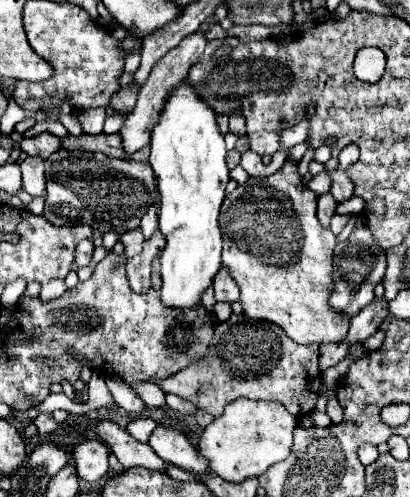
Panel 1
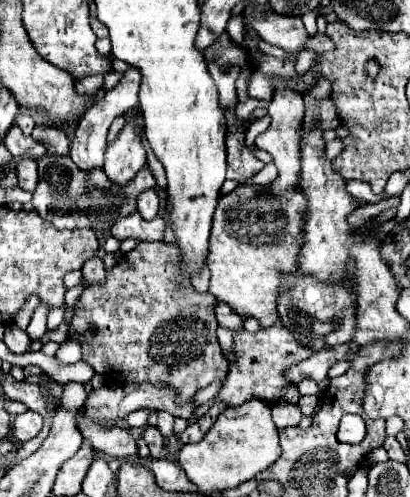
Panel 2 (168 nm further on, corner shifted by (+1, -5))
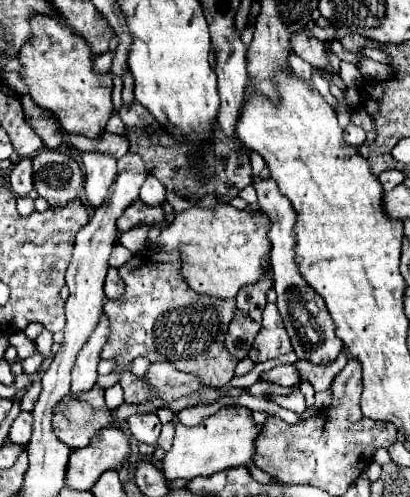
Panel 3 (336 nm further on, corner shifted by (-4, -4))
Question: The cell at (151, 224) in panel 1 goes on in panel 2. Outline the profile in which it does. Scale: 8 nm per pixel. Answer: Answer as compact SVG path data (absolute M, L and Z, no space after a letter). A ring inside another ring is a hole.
M154 189L142 193L142 197L138 199L138 213L144 217L144 219L154 219L160 211L160 197Z

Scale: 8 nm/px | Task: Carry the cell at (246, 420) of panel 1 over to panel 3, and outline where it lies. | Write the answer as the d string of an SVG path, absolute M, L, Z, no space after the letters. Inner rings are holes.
M243 406L221 408L215 416L207 418L203 424L193 428L177 424L173 446L169 452L165 452L163 458L163 474L167 480L191 480L195 476L209 476L213 472L221 472L227 468L247 466L255 456L255 440L259 434L261 426L253 422L253 412Z

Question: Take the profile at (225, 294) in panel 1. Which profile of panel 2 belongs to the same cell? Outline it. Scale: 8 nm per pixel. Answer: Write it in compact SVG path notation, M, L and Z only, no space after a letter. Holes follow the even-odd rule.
M218 303L216 307L216 317L220 327L226 327L230 331L244 331L244 321L246 317L238 317L238 313L234 313L226 303Z

